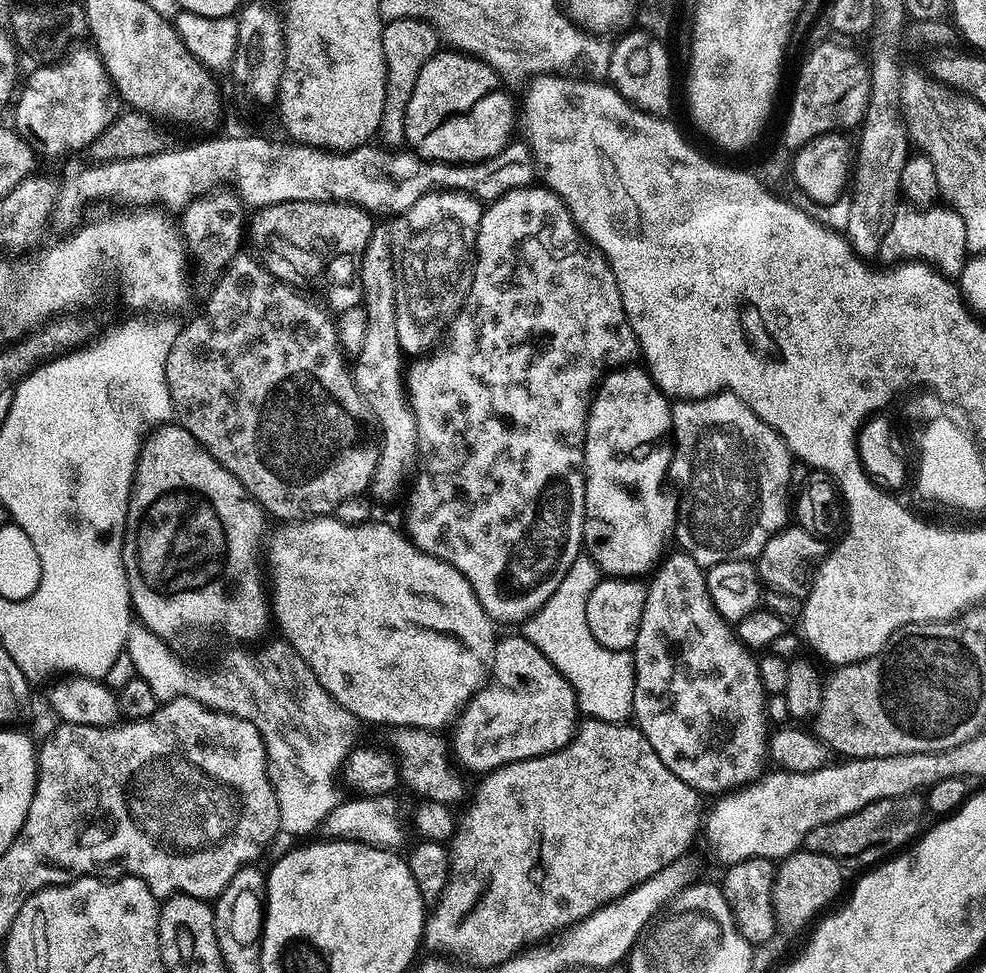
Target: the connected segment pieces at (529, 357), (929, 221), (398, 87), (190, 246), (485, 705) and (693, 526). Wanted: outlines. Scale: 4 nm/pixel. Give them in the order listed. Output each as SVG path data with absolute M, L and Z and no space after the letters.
M527 186L527 187L523 187L523 188L516 188L516 189L511 189L511 190L509 190L509 192L504 192L504 193L502 193L502 195L501 195L501 196L500 196L500 197L498 197L498 198L497 198L497 199L496 199L496 200L493 200L493 201L491 201L491 203L489 203L489 204L488 204L488 205L487 205L487 207L485 207L485 208L484 208L484 209L483 209L483 211L481 211L481 214L480 214L480 225L479 225L479 226L478 226L478 230L477 230L477 231L476 231L476 247L475 247L475 249L474 249L474 267L473 267L473 270L472 270L472 281L471 281L471 282L470 282L470 286L469 286L469 287L468 287L468 293L466 293L466 295L465 295L465 296L464 296L464 301L463 301L463 302L462 302L462 303L461 303L461 304L459 304L459 305L458 305L458 307L457 307L457 308L456 308L456 309L455 309L455 312L454 312L454 315L453 315L453 317L452 317L452 319L451 319L451 321L450 321L450 323L449 323L449 324L448 324L448 325L447 325L447 328L446 328L446 337L447 337L447 336L448 336L448 341L446 341L446 342L445 342L445 344L444 344L444 348L440 348L440 349L438 349L438 350L437 350L437 351L436 351L436 350L435 350L435 351L433 351L433 352L432 352L432 353L431 353L431 354L430 354L430 364L427 364L427 363L426 363L426 361L425 361L425 360L424 360L424 380L414 380L414 378L406 378L406 393L407 393L407 396L408 396L408 401L409 401L409 403L410 403L410 404L411 404L411 406L412 406L412 410L413 410L413 414L414 414L414 418L416 418L416 419L417 419L417 446L416 446L416 450L417 450L417 453L418 453L418 463L419 463L419 462L420 462L420 473L418 473L418 474L417 474L417 476L416 476L416 482L415 482L415 483L414 483L414 484L413 484L413 486L412 486L412 493L410 493L410 494L409 494L409 496L408 496L408 528L407 528L407 527L406 527L406 535L407 535L407 537L408 537L408 539L409 539L409 540L411 540L411 541L412 541L412 543L413 543L413 544L415 544L415 545L416 545L416 547L418 547L418 548L420 548L420 549L421 549L421 550L422 550L422 551L424 551L424 552L425 552L425 553L426 553L426 554L430 554L430 555L431 555L431 556L437 556L437 557L438 557L438 559L439 559L439 560L445 560L445 561L446 561L446 563L448 563L448 564L449 564L449 565L450 565L450 566L454 566L454 567L455 567L455 568L457 568L457 569L458 569L458 571L459 571L459 572L461 572L461 574L462 574L462 575L464 575L464 577L466 577L466 578L467 578L467 579L468 579L468 581L469 581L469 582L470 582L470 586L471 586L471 587L472 587L472 589L473 589L473 590L474 590L474 594L475 594L475 595L476 595L476 597L477 597L477 598L478 598L478 602L479 602L479 603L480 603L480 605L481 605L481 606L482 606L482 607L484 607L484 609L485 609L485 610L486 610L486 614L487 614L487 615L488 615L488 616L491 616L491 617L492 617L492 619L493 619L493 621L496 621L496 622L500 622L500 620L516 620L516 619L518 619L518 620L517 620L517 621L519 621L519 620L520 620L520 619L521 619L521 616L520 616L520 614L519 614L519 612L518 612L518 611L517 611L517 608L518 608L518 606L517 606L517 604L516 604L516 603L518 603L518 602L522 602L522 601L524 601L524 600L528 600L528 599L530 599L530 598L532 598L532 597L534 597L534 596L536 596L536 595L538 595L538 594L539 594L539 593L540 593L540 592L541 592L541 594L544 594L544 593L547 593L547 592L548 592L548 591L549 591L549 590L550 590L550 589L552 589L552 588L554 588L554 587L555 587L555 586L556 586L556 585L557 585L557 584L558 584L558 582L562 582L562 578L563 578L563 577L564 577L564 572L565 572L565 571L566 571L566 570L570 570L570 566L571 566L571 565L572 565L572 564L573 564L573 563L574 563L574 562L575 562L575 560L577 560L577 558L578 558L578 557L580 557L580 556L581 556L581 555L582 555L582 545L583 545L583 544L584 544L584 521L585 521L585 519L586 519L586 517L585 517L585 514L584 514L584 428L585 428L585 426L587 426L587 424L588 424L588 413L589 413L589 411L590 411L590 401L591 401L591 399L592 399L592 397L593 397L593 395L594 395L594 389L595 389L595 388L596 388L596 387L597 387L597 385L599 385L599 383L600 383L600 381L601 381L601 379L602 379L602 377L603 377L603 376L604 376L604 375L605 375L605 373L607 373L607 372L608 372L608 371L609 371L609 370L615 370L615 369L617 369L617 368L619 368L619 367L621 367L621 366L628 366L628 365L631 365L631 364L632 364L632 363L633 363L633 361L635 361L635 360L632 360L632 359L634 359L634 358L635 358L635 359L637 359L637 356L638 356L638 353L639 353L639 350L640 350L640 343L639 343L639 342L638 342L638 341L637 341L637 340L636 340L636 335L635 335L635 334L634 334L634 330L633 330L633 329L632 329L632 327L631 327L631 326L630 326L630 322L629 322L629 321L628 321L628 319L627 319L627 318L626 318L626 310L625 310L625 309L624 309L624 307L623 307L623 306L622 306L622 298L621 298L621 297L620 297L620 291L619 291L619 290L618 290L618 282L617 282L617 281L616 281L616 279L615 279L615 278L614 278L614 274L613 274L613 273L612 273L612 268L611 268L611 266L609 266L609 265L608 265L608 259L606 259L606 257L605 257L605 256L603 256L603 255L602 255L602 254L601 254L601 252L599 252L599 250L597 250L597 248L596 248L596 247L595 247L595 246L593 246L593 245L592 245L592 243L590 243L590 241L588 241L588 239L587 239L587 238L585 238L585 237L584 237L584 236L583 236L583 235L582 235L582 233L581 233L581 230L580 230L580 227L578 227L578 226L577 226L577 225L576 225L576 223L575 223L575 222L574 222L574 218L573 218L573 217L572 217L572 215L571 215L571 214L570 214L570 210L569 210L569 209L568 209L568 207L567 207L567 206L565 206L565 204L564 204L564 203L563 203L563 202L562 202L562 198L561 198L561 197L560 197L560 196L559 196L559 194L557 194L557 193L556 193L556 192L552 192L552 191L550 191L550 189L549 189L549 188L548 188L548 187L546 187L546 186L539 186L539 187L540 187L540 188L534 188L534 187L535 187L535 186Z
M900 206L882 239L878 256L888 266L901 262L919 262L935 268L943 276L959 278L964 263L970 259L966 222L962 222L960 215L947 206Z
M410 16L389 19L383 25L383 30L382 54L388 73L386 74L386 98L384 99L382 128L390 135L400 138L404 134L404 111L410 100L410 94L414 90L414 82L418 78L422 66L426 66L430 57L436 55L442 40L437 35L436 28L427 20Z
M220 186L211 192L196 197L179 213L178 231L187 251L204 263L208 272L219 273L228 267L228 263L241 251L240 235L246 232L245 205L239 196L227 187Z
M508 636L497 639L496 647L492 649L490 671L485 679L484 687L479 688L460 712L451 729L450 752L455 763L461 769L469 768L472 772L487 774L504 764L512 764L515 760L529 760L535 756L545 756L565 748L578 727L578 701L576 691L566 682L566 678L534 646L523 636Z
M721 390L714 396L703 396L700 400L677 399L674 406L671 405L672 426L670 436L676 439L676 453L671 453L670 468L676 471L676 488L680 491L680 504L678 500L678 516L684 519L688 532L700 544L705 546L718 540L734 538L740 532L742 540L742 526L748 520L750 508L754 504L756 496L750 496L756 492L770 494L774 488L778 488L784 480L784 476L790 476L790 468L793 455L788 451L788 445L770 425L750 406L741 396L735 392Z

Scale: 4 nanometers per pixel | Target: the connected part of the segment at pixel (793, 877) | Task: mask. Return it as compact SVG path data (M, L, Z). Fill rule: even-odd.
M801 849L779 863L773 877L772 909L777 925L784 931L804 927L842 888L841 864L835 857Z

